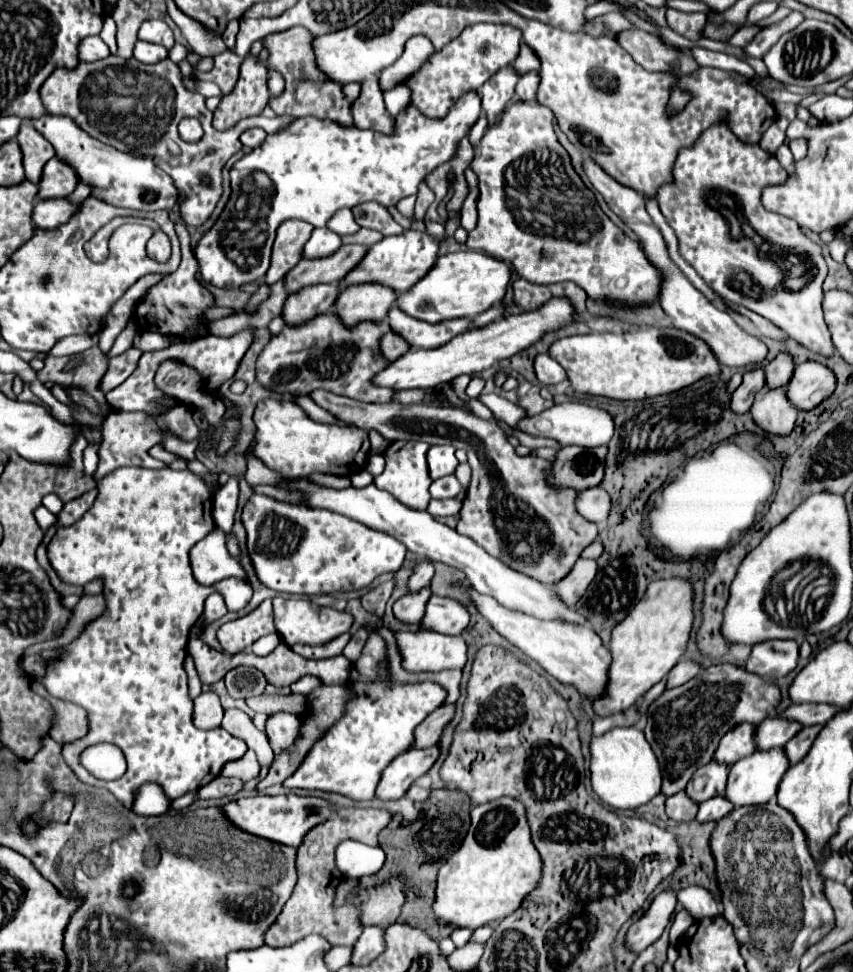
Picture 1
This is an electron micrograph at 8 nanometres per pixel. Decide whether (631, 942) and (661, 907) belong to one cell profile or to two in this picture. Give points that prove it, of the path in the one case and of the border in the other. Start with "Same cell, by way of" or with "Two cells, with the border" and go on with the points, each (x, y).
Same cell, by way of (633, 940)

